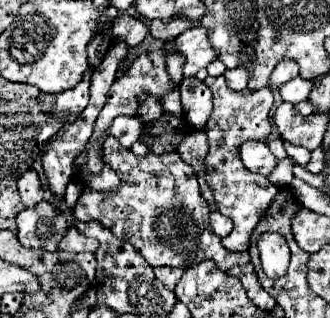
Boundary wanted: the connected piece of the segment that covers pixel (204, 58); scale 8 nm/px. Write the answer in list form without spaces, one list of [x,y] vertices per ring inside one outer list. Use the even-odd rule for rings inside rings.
[[[190,28],[178,38],[174,38],[174,44],[178,52],[186,58],[184,76],[188,78],[196,76],[200,68],[206,68],[210,62],[218,58],[218,54],[214,54],[214,48],[210,46],[206,28]]]

